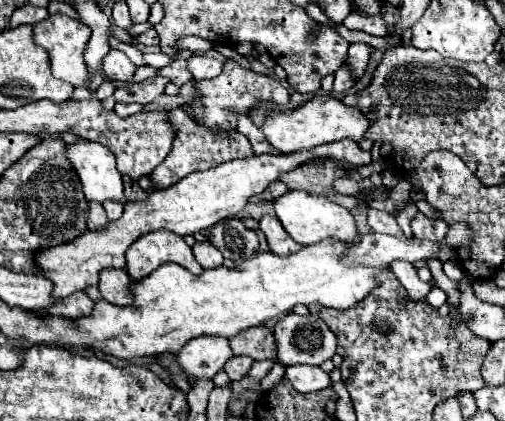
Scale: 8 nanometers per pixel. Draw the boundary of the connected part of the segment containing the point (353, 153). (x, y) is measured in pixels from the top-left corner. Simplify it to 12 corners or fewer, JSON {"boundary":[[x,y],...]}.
{"boundary":[[353,140],[193,172],[99,232],[35,256],[55,300],[125,268],[127,248],[237,216],[279,172],[325,157],[371,164]]}

